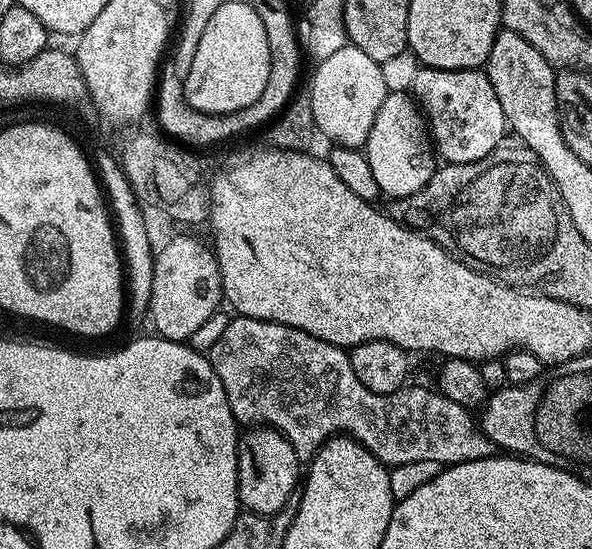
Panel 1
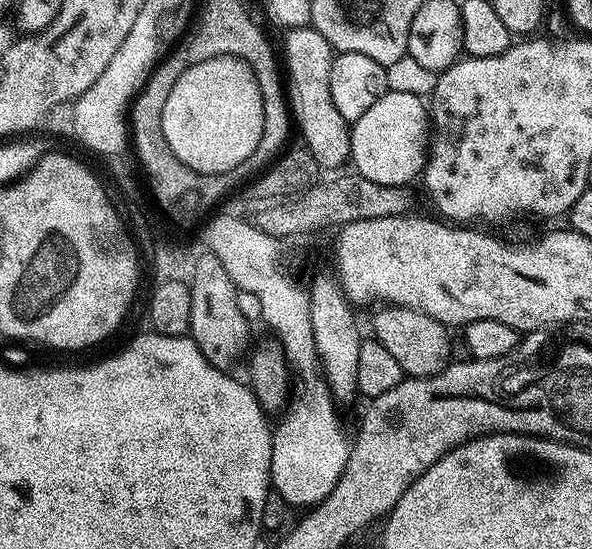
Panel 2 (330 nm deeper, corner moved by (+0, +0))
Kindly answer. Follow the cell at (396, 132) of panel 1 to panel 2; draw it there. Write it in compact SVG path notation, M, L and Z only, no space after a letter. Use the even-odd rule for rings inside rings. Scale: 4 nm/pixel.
M387 91L351 129L350 164L359 175L370 178L370 182L398 188L411 185L411 180L423 173L430 147L430 112L421 97Z

